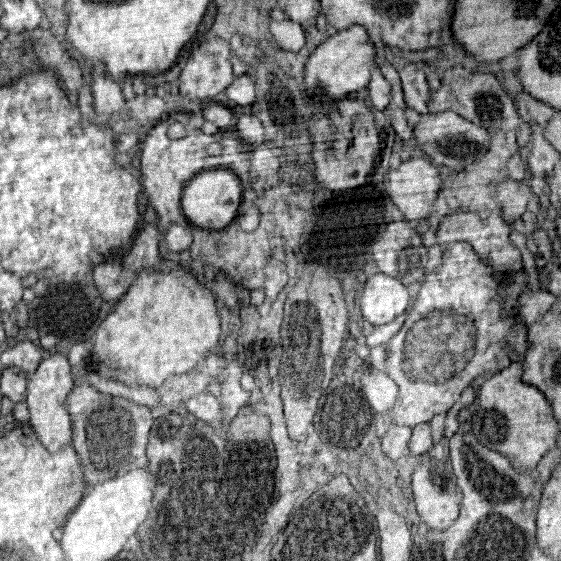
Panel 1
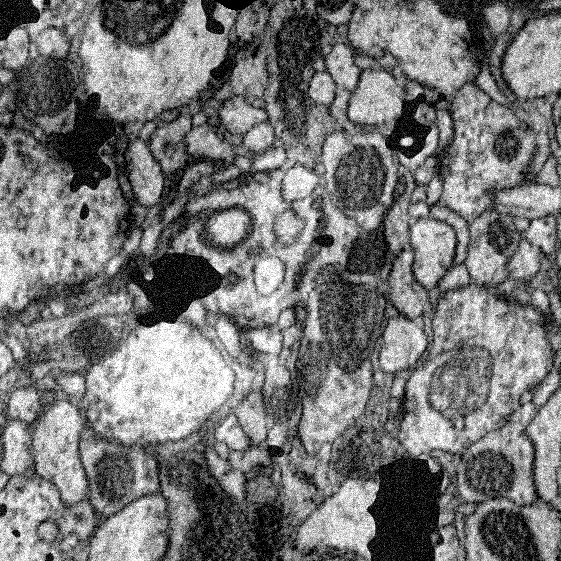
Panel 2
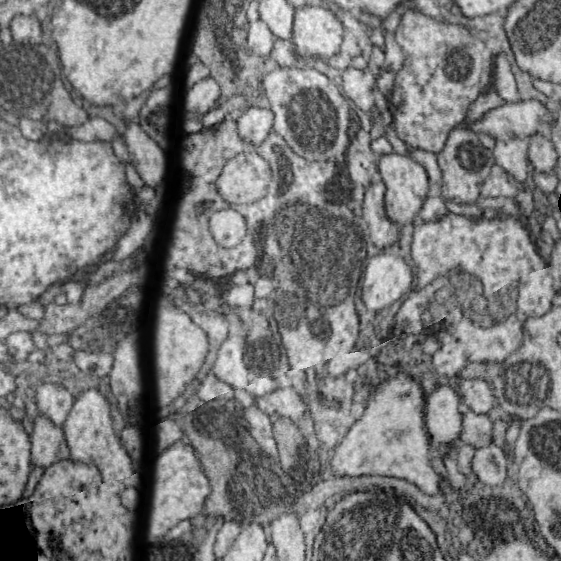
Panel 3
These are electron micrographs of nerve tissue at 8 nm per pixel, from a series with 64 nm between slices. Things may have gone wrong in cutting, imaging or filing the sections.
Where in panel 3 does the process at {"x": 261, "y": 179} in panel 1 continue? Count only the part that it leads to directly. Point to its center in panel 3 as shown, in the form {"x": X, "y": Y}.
{"x": 254, "y": 126}

